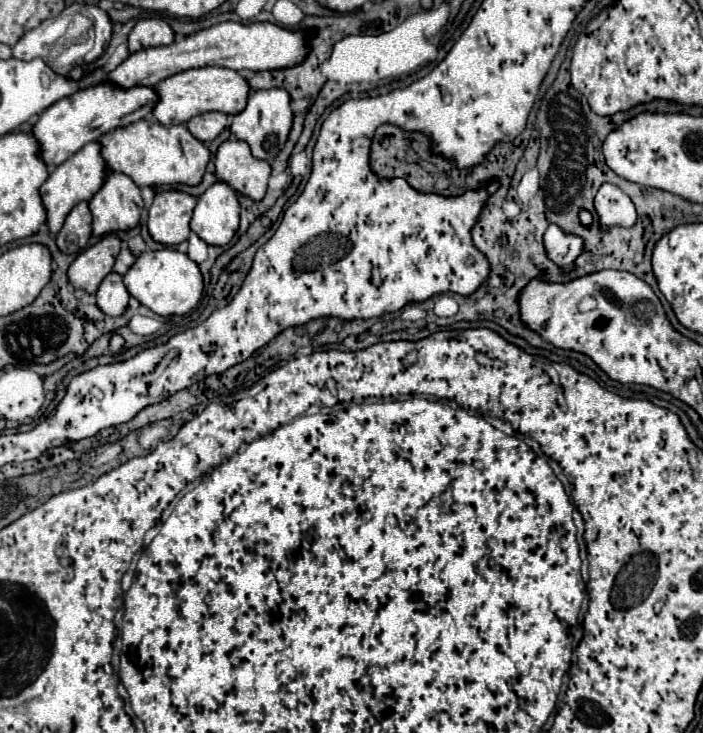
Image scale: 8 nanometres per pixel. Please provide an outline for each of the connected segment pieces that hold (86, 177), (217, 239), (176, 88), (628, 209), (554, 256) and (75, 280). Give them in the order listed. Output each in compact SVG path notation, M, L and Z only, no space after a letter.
M92 141L92 143L84 145L78 153L74 153L70 159L66 159L62 165L58 165L50 173L48 181L42 185L40 193L42 193L44 207L48 211L48 227L50 227L52 235L56 235L62 229L64 219L72 211L74 205L78 205L80 201L90 201L98 193L98 189L104 185L110 169L108 169L100 149L102 149L102 145L98 141Z
M220 181L198 197L190 227L208 245L228 245L238 231L238 221L240 203L237 193Z
M226 67L188 69L188 71L182 71L178 75L164 79L162 83L154 85L154 89L158 91L160 101L152 113L162 125L188 123L192 117L208 113L208 111L222 111L228 115L238 115L240 111L244 111L248 93L250 93L248 81L238 71L232 71Z
M604 183L598 189L594 197L594 209L610 213L610 225L632 227L636 223L636 209L632 199L612 183Z
M550 225L544 233L544 249L546 255L564 271L570 273L574 269L574 261L586 251L584 239L574 233L566 233L558 225Z
M116 235L102 237L96 245L84 249L68 269L68 279L76 289L84 289L94 295L102 279L112 273L114 259L120 251L120 239Z

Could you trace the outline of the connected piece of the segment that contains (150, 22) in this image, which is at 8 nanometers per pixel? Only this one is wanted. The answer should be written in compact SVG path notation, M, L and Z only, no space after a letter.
M140 19L128 35L128 49L136 53L148 47L170 45L174 41L174 31L162 19Z

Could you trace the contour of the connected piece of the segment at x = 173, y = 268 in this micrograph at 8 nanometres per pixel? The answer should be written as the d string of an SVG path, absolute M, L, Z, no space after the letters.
M176 249L162 251L146 251L142 253L130 271L124 275L124 285L132 297L136 297L142 305L152 309L156 315L186 315L190 313L204 291L204 277L198 265L184 253Z

